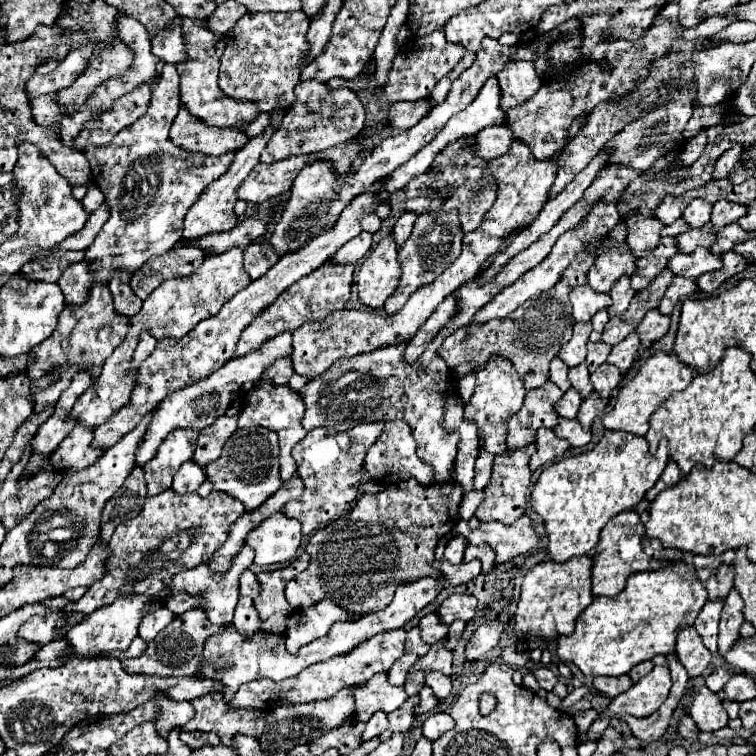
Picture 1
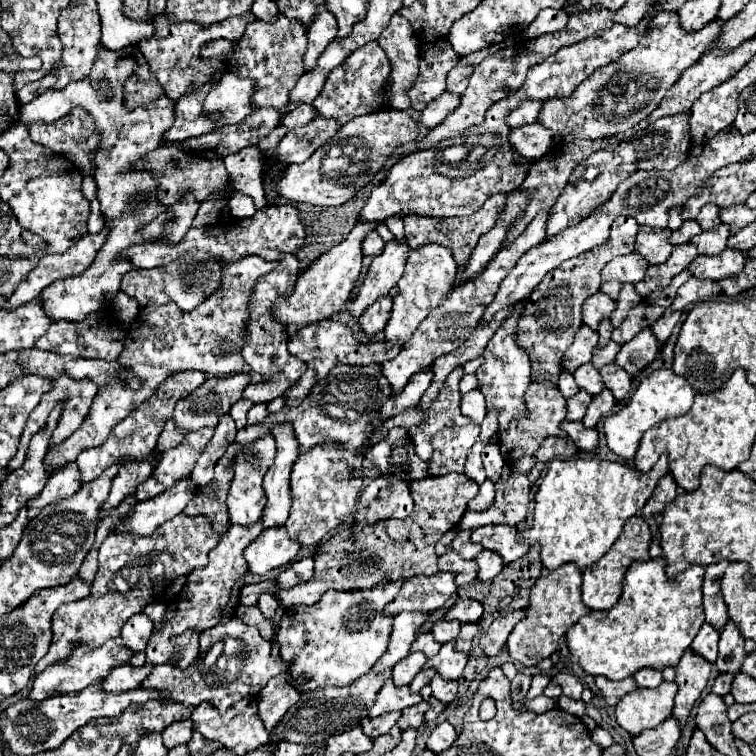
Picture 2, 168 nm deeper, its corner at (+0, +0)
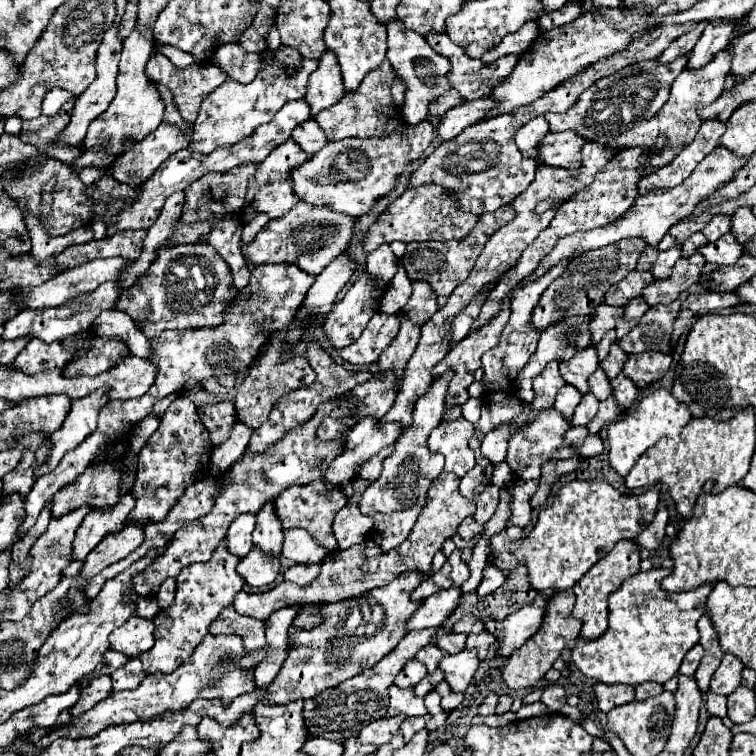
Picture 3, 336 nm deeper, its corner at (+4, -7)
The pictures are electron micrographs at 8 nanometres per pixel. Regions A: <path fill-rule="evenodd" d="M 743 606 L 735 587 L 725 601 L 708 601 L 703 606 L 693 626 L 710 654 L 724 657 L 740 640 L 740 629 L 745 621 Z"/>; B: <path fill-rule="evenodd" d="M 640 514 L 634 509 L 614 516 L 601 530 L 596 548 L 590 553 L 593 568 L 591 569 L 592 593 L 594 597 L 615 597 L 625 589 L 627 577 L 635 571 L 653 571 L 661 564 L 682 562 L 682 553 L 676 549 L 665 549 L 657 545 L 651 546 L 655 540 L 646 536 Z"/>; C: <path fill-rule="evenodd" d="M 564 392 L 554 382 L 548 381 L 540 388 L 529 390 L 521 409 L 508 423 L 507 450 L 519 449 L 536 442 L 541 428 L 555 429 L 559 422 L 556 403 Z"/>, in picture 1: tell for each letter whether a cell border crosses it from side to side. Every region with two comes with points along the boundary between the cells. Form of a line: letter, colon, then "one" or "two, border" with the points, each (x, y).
A: two, border (724, 601), (717, 626), (718, 652)
B: one
C: one

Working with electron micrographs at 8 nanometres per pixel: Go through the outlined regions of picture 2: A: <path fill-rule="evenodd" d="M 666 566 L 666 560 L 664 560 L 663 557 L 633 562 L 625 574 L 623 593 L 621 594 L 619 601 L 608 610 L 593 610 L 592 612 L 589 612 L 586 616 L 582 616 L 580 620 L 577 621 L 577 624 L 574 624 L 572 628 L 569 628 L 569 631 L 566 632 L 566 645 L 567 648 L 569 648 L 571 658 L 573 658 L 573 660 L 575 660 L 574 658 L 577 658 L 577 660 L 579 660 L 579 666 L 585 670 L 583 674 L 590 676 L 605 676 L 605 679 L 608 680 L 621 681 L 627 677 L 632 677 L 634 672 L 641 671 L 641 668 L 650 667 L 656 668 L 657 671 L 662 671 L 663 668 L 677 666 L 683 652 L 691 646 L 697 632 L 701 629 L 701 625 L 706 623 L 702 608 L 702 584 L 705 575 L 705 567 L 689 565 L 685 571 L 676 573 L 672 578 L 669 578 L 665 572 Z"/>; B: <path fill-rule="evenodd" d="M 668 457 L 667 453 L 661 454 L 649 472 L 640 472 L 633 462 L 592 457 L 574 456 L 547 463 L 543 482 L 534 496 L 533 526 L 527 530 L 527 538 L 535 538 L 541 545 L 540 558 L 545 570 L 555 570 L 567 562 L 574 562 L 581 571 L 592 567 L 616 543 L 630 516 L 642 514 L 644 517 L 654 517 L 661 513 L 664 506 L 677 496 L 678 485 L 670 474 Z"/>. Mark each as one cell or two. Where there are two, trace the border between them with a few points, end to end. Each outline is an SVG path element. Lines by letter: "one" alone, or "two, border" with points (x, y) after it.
A: one
B: two, border (669, 471), (658, 480), (652, 493), (640, 509), (641, 513)

